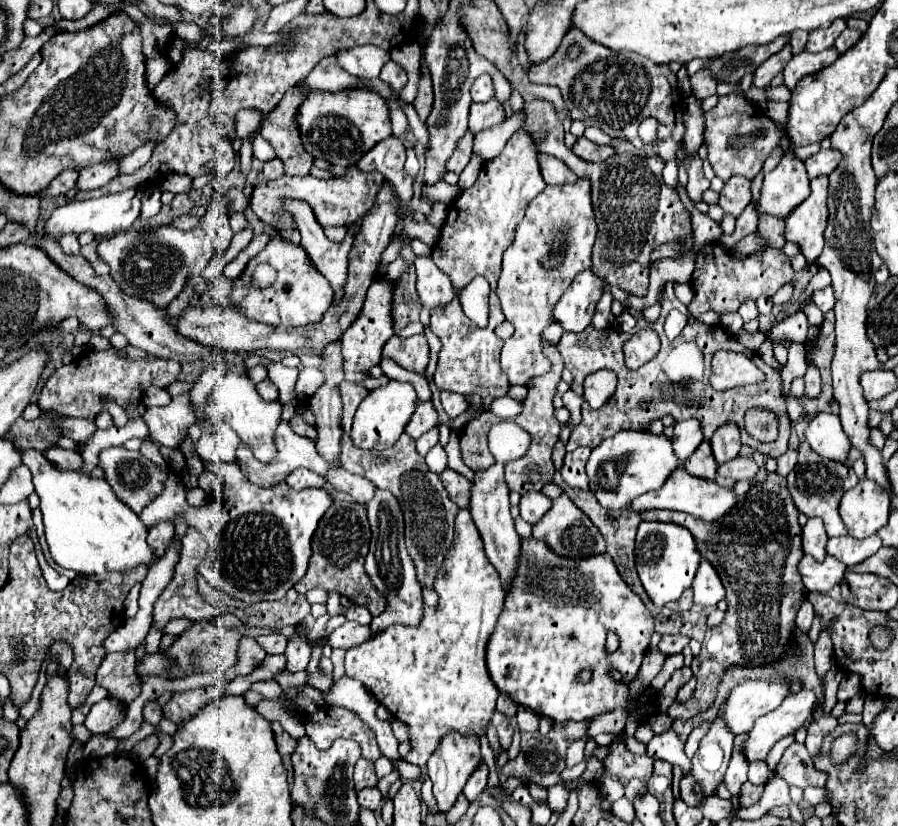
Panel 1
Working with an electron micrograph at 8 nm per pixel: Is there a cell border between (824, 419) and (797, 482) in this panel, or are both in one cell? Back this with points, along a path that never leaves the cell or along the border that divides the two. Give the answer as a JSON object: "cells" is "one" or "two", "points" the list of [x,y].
{"cells":"two","points":[[805,441],[808,441],[811,449],[821,457],[847,463]]}

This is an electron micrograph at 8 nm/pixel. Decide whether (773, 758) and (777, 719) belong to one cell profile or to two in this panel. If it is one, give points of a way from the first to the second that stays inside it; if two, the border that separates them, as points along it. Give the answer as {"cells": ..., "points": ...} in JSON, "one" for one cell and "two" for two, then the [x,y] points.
{"cells":"two","points":[[765,760],[769,752],[772,750],[773,746],[778,741],[782,740],[783,738],[786,738],[790,734],[795,733]]}

